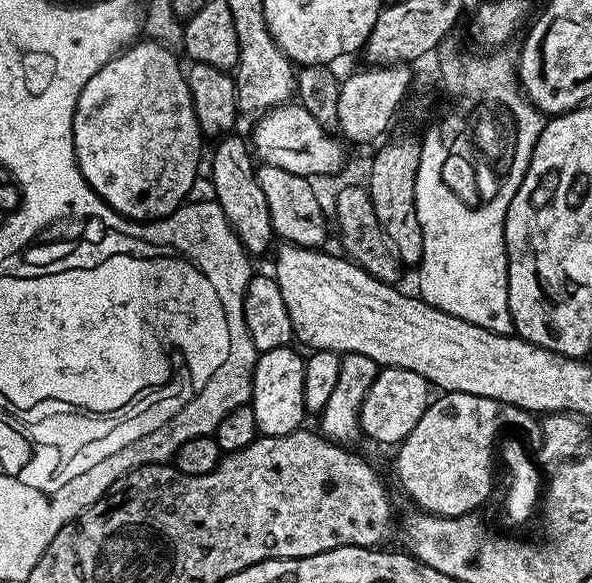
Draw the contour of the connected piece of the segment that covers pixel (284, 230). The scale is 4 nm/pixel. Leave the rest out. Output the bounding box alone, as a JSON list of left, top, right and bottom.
[255,163,329,249]

